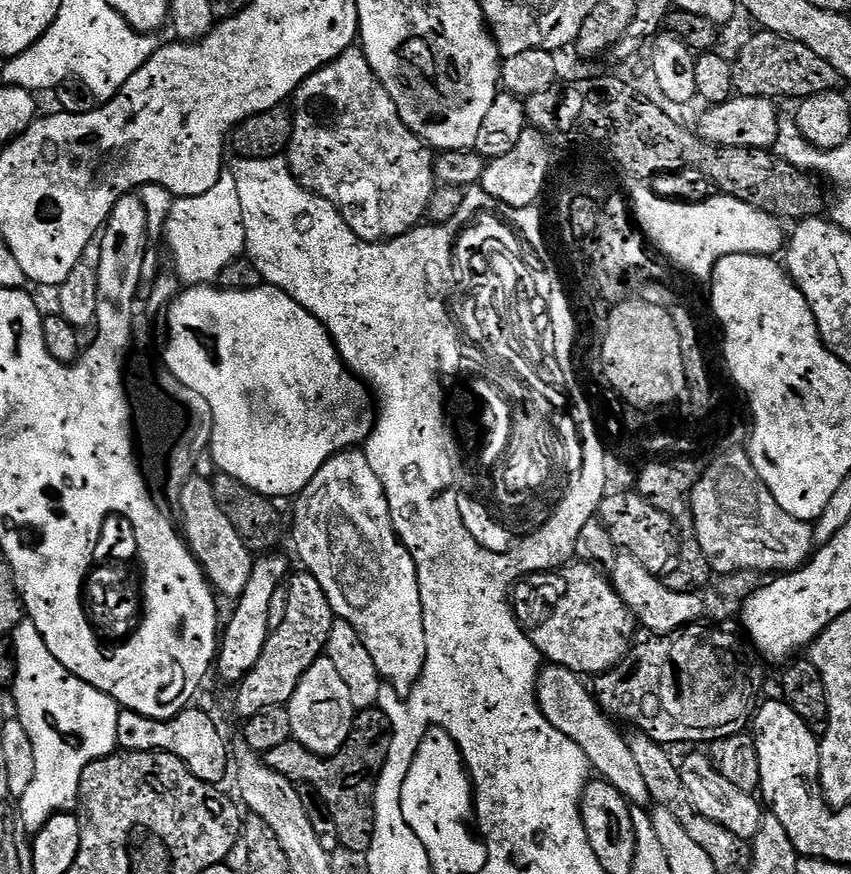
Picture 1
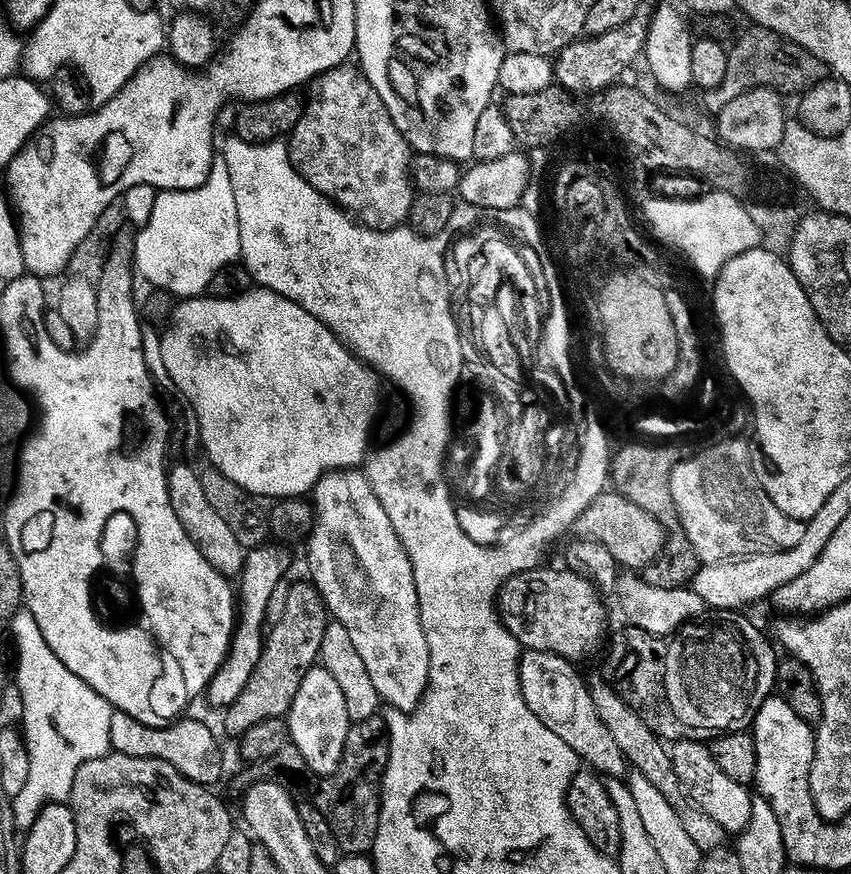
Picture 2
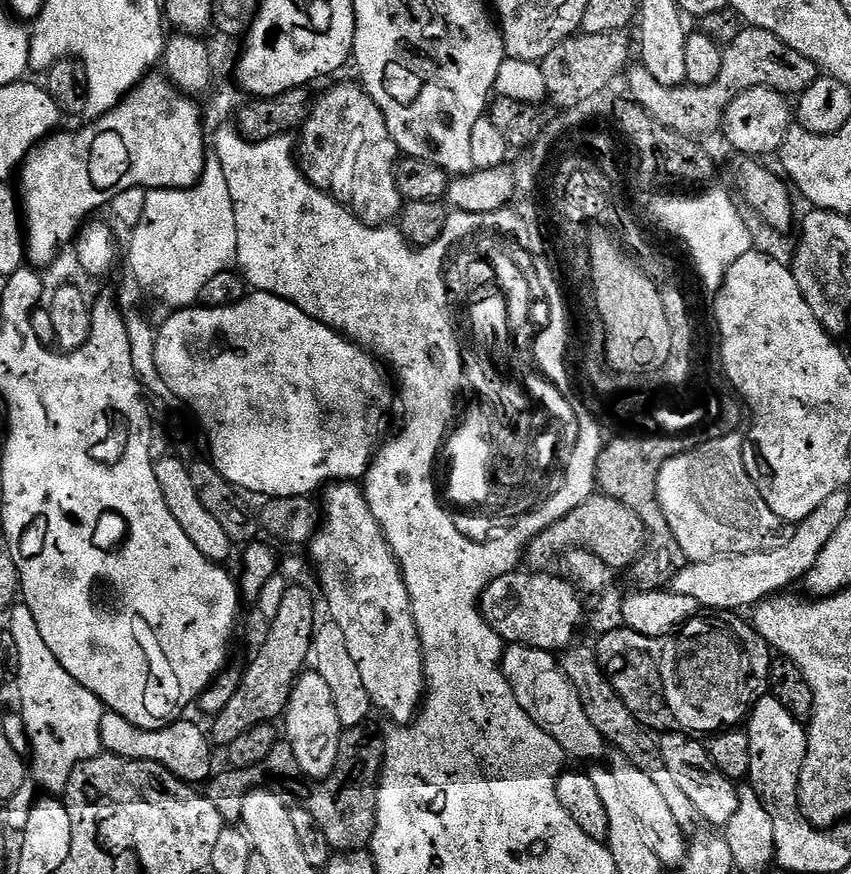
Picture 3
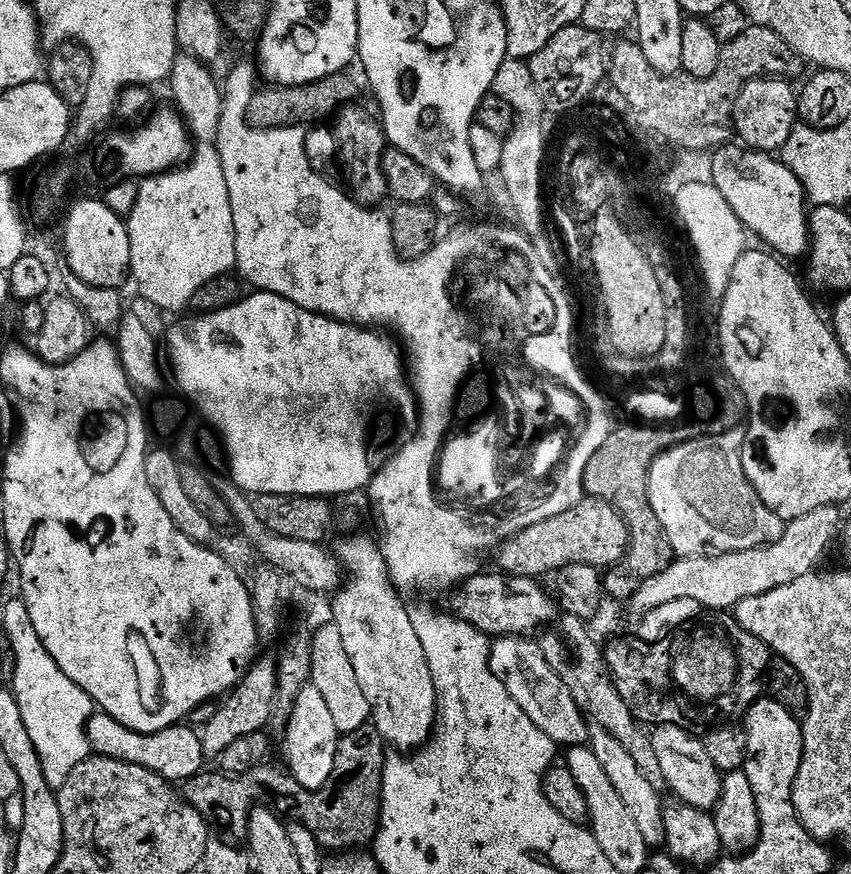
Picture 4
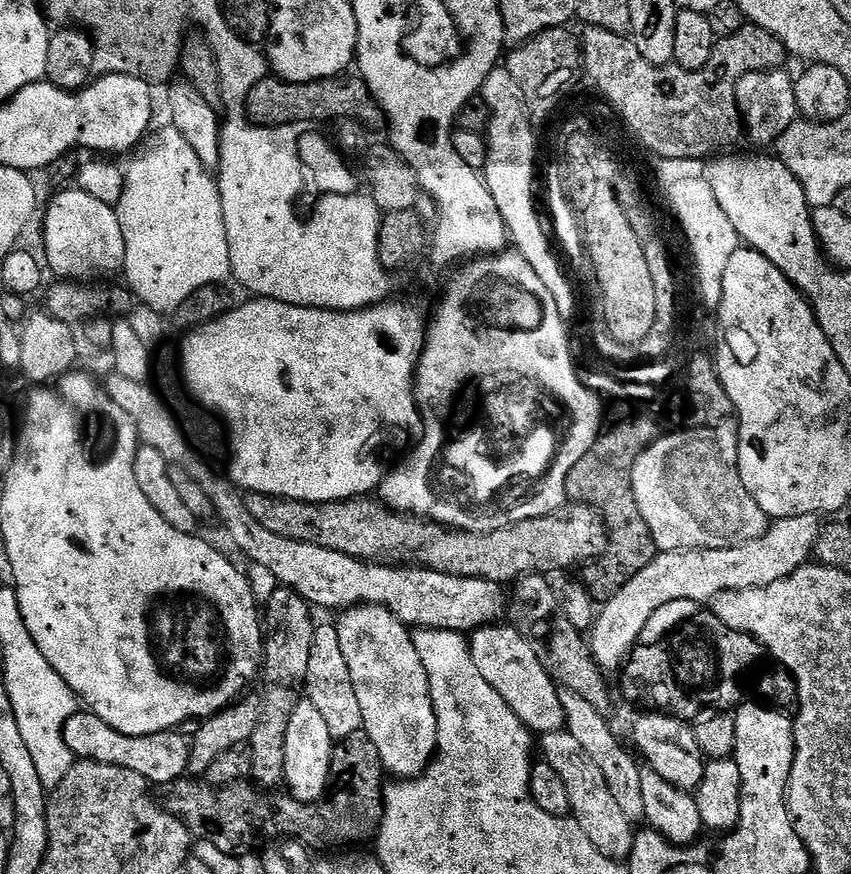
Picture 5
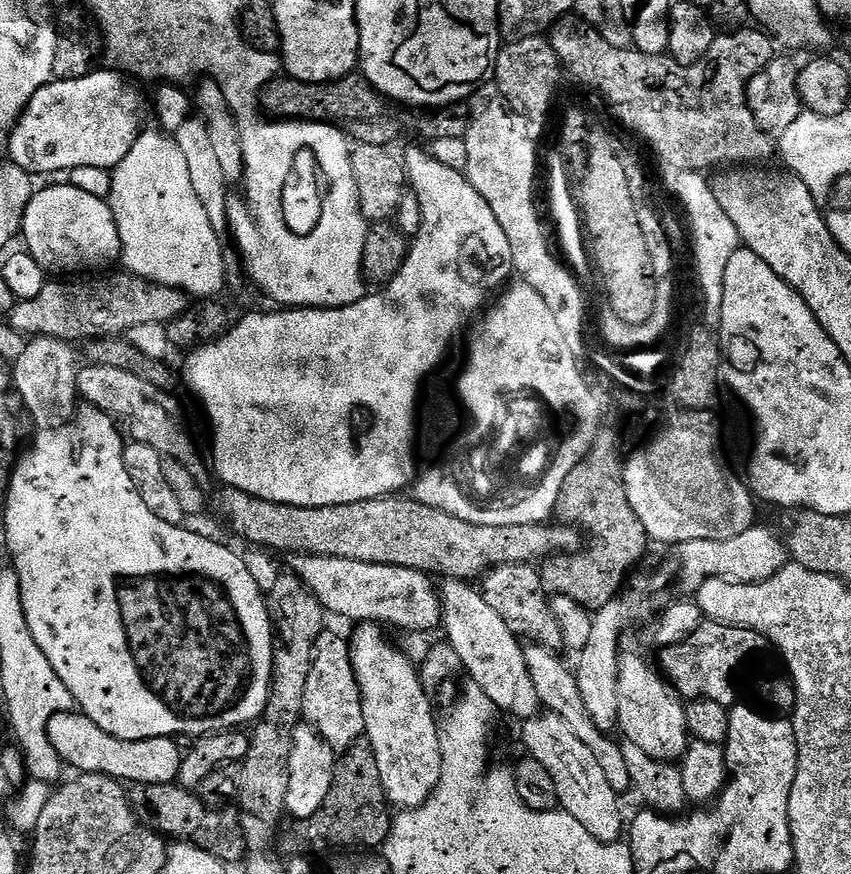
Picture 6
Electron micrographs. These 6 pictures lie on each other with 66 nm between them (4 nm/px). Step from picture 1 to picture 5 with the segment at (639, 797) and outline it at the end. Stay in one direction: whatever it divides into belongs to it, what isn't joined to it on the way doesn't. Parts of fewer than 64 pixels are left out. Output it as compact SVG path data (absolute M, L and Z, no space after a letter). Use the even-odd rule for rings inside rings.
M489 626L487 628L478 628L471 633L470 643L472 646L472 657L474 664L482 673L482 678L506 698L510 710L518 714L518 718L524 723L529 730L536 734L547 734L550 732L559 732L565 727L564 708L560 705L561 689L551 672L548 671L541 655L536 651L531 640L519 627L500 628L504 626Z

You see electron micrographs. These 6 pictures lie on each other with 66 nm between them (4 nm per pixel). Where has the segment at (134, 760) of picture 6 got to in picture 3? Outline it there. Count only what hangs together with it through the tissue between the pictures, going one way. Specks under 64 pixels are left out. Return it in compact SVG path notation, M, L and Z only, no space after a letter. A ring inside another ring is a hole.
M105 711L100 727L100 746L107 755L121 756L127 760L142 762L158 762L158 766L166 766L180 780L187 784L200 786L213 775L212 748L213 741L209 733L204 732L196 724L191 724L188 718L180 718L165 728L139 728L134 726L122 714Z

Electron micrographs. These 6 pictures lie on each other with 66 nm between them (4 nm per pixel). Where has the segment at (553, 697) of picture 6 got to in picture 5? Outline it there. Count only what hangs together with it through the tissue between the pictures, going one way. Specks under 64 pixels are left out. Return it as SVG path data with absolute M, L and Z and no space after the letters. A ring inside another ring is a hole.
M571 690L561 691L560 705L564 708L566 730L571 736L578 738L578 743L584 747L586 754L590 754L590 758L594 758L594 766L598 766L598 770L602 770L602 774L610 786L610 794L614 794L618 806L622 806L629 816L639 817L644 810L642 786L640 785L641 765L636 764L637 757L635 755L632 757L624 749L623 742L616 737L615 730L608 725L609 717L594 706L590 706L590 702L586 702L586 698L582 698Z

